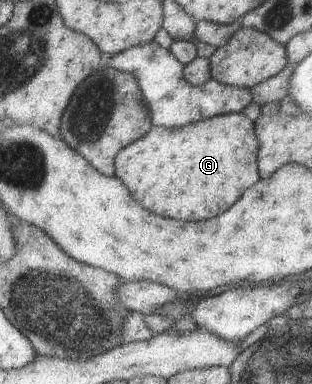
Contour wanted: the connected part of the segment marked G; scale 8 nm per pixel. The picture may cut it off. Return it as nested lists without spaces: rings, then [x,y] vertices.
[[[242,112],[179,127],[152,125],[145,135],[116,153],[114,174],[150,212],[176,220],[204,220],[224,212],[240,198],[242,190],[258,180],[258,147],[256,135],[246,144],[246,116]]]

